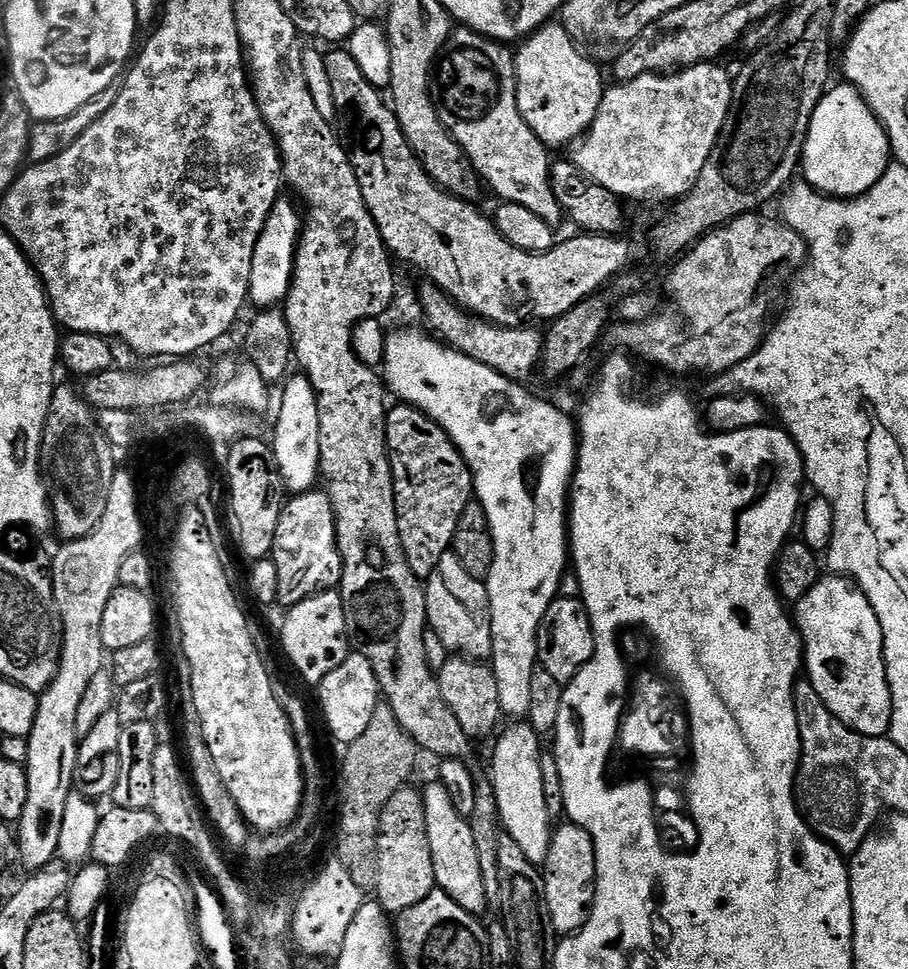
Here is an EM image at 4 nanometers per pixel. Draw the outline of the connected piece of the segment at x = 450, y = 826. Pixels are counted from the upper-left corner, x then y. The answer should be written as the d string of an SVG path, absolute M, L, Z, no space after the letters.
M435 782L423 789L426 806L426 838L430 838L430 858L434 858L434 878L439 891L450 894L462 910L472 916L483 917L490 908L482 882L481 863L478 860L478 847L474 844L471 823L455 809L447 788Z

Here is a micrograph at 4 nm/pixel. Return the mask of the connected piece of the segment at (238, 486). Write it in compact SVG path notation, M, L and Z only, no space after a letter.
M249 434L235 441L227 450L228 452L228 508L232 511L232 528L230 524L230 536L234 541L235 547L238 549L240 547L240 552L245 556L248 562L254 560L263 560L265 558L271 557L272 547L274 546L274 530L278 530L278 518L282 514L286 503L286 489L284 486L284 479L280 473L280 467L276 461L276 452L272 448L271 443L267 439L265 440L255 440L255 435Z

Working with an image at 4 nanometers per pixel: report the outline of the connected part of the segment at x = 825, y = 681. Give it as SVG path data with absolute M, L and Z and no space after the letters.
M825 575L795 605L794 623L804 642L802 668L806 679L818 690L818 698L853 732L887 737L892 726L892 695L884 665L884 635L878 614L874 614L864 591L843 575Z

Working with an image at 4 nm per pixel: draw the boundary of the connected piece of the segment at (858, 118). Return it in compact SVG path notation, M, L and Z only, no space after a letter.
M851 84L829 87L812 115L804 143L802 176L811 188L826 196L851 198L869 192L888 169L892 143L878 117L868 109L864 95Z

